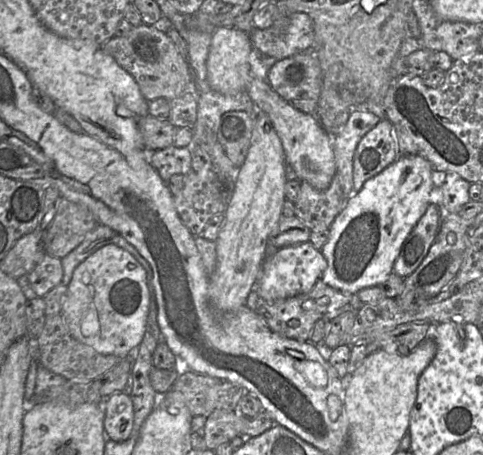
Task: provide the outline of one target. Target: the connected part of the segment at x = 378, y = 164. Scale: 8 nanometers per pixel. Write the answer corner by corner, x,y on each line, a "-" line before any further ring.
382,119
359,142
353,161
353,192
381,173
399,157
396,131
388,119

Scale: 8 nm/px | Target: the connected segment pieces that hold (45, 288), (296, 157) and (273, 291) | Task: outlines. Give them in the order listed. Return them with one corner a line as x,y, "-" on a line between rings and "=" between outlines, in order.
45,253
42,261
27,275
38,297
43,298
50,290
62,283
61,259
=
254,77
246,92
258,113
266,114
282,142
286,162
291,165
299,181
305,181
317,190
325,190
336,174
332,136
321,126
316,116
303,113
282,99
266,80
=
309,241
287,246
265,258
261,273
254,290
267,302
284,300
308,293
320,279
327,267
327,261
321,250
317,250

